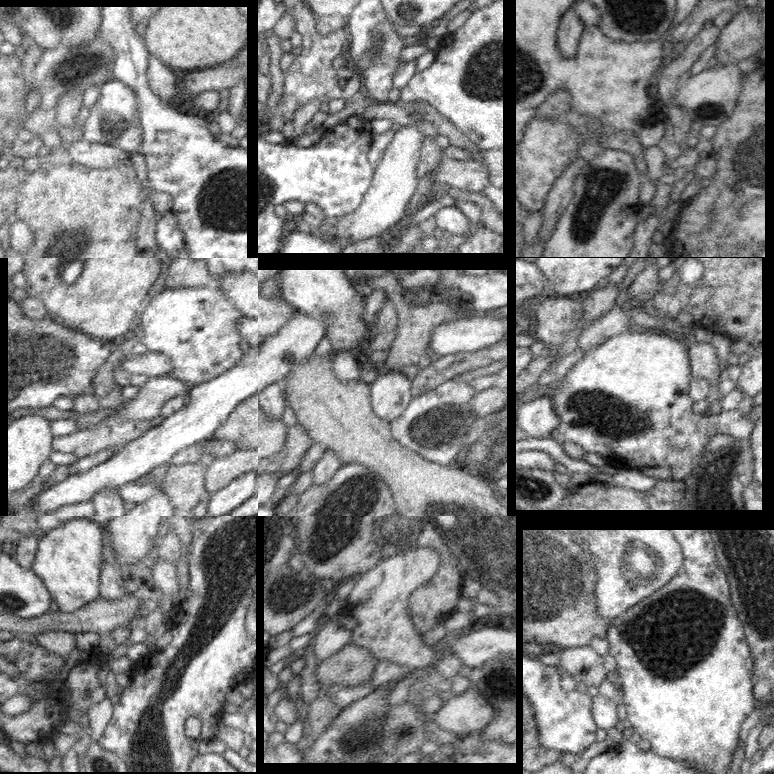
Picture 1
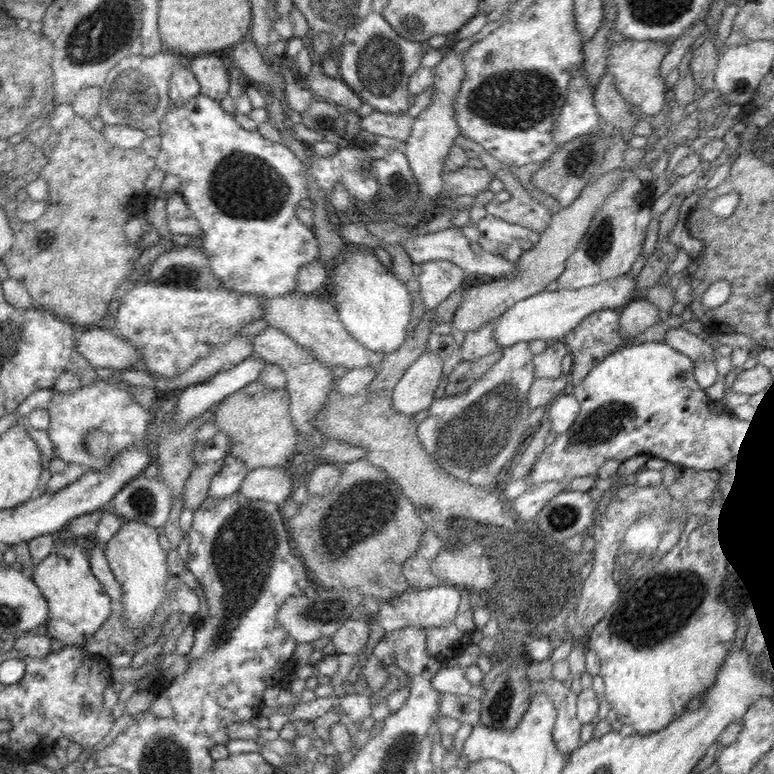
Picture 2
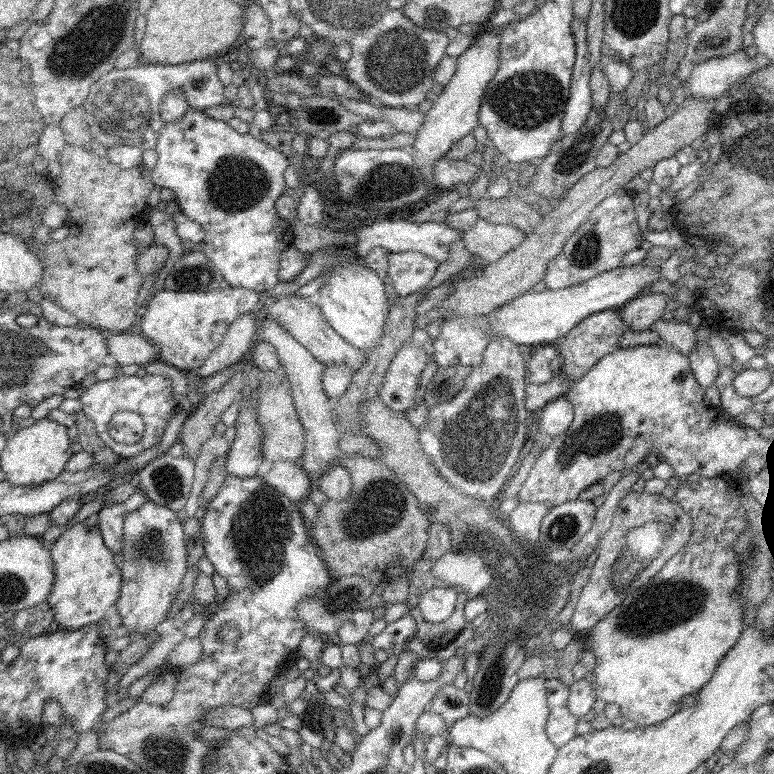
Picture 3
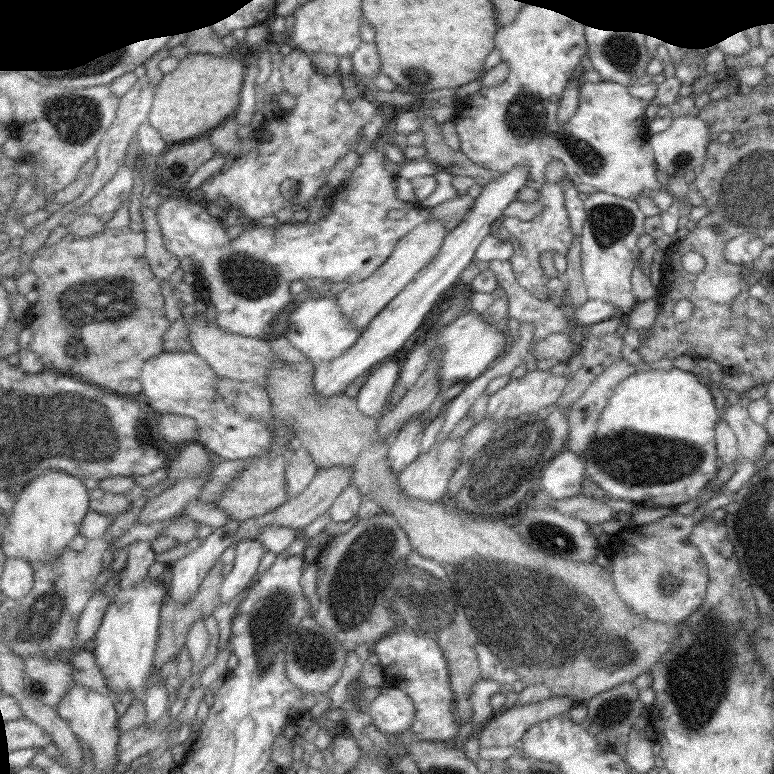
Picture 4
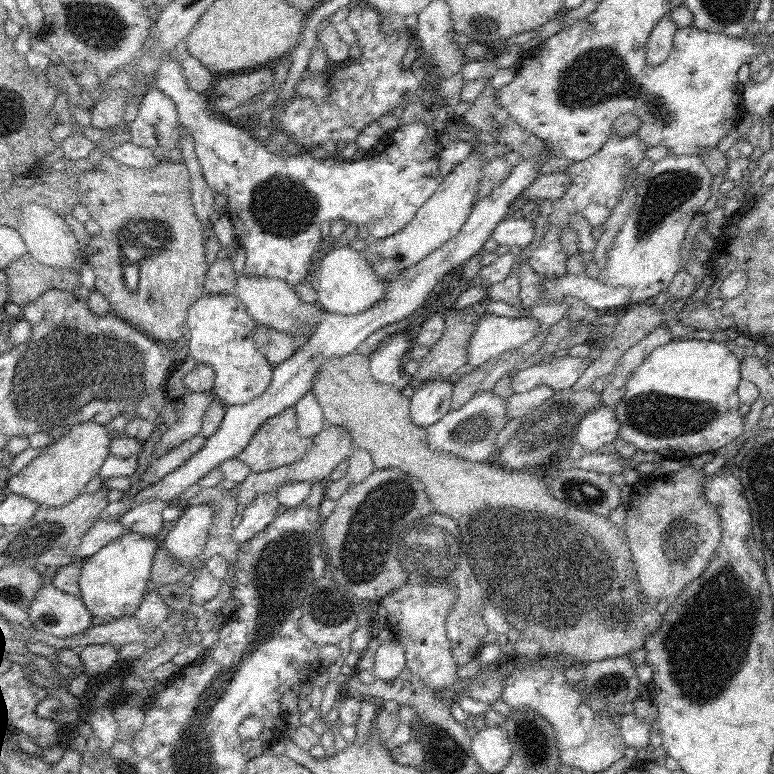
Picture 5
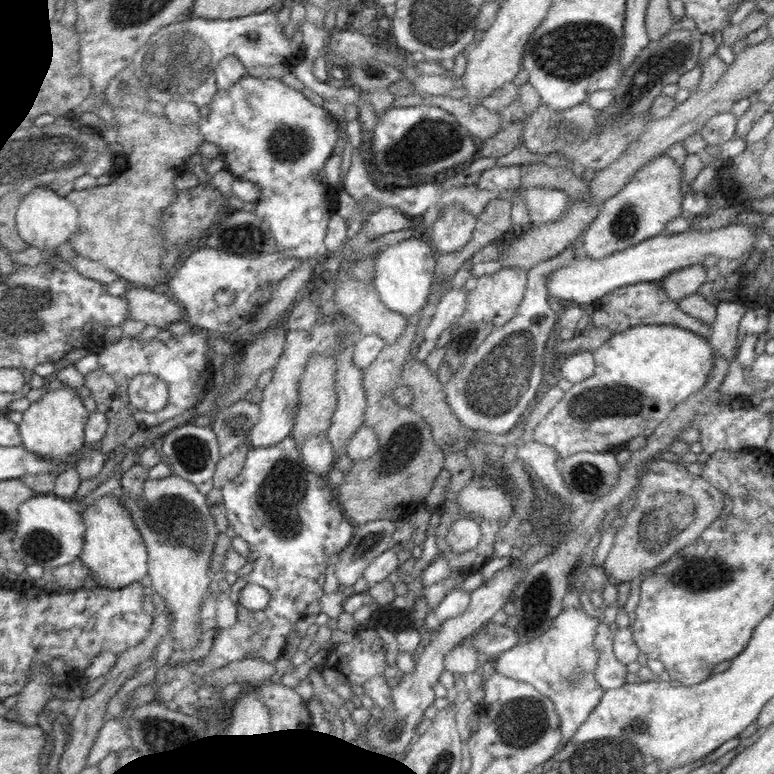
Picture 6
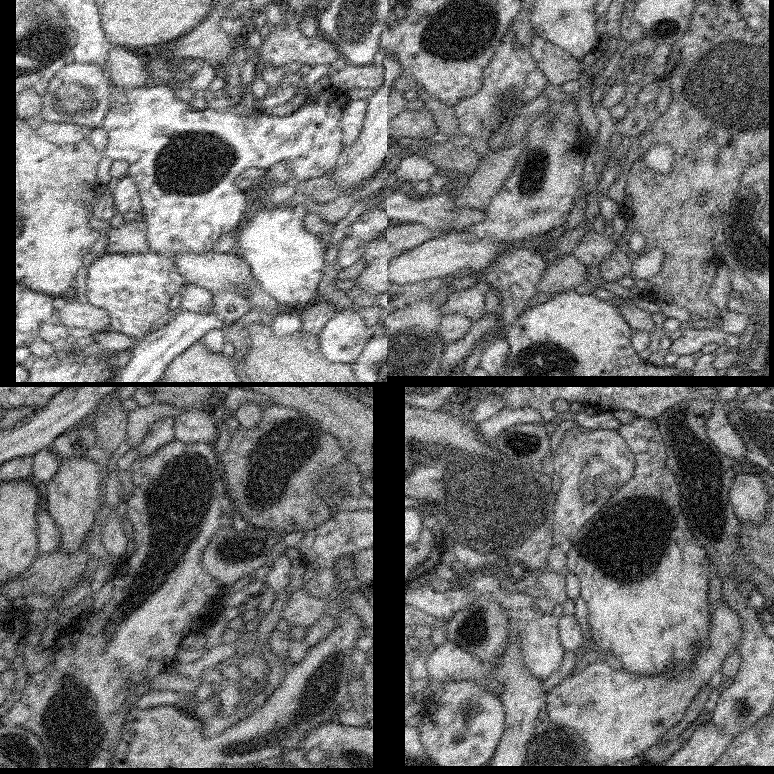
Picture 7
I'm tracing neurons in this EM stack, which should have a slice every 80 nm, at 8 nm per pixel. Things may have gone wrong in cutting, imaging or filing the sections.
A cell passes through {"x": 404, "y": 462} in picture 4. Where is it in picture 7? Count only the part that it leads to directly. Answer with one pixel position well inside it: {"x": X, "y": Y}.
{"x": 345, "y": 335}

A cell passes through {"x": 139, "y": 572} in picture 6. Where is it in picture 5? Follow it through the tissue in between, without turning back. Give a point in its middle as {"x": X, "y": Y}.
{"x": 111, "y": 581}

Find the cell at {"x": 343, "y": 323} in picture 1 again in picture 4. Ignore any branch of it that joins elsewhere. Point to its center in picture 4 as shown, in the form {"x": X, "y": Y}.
{"x": 317, "y": 329}

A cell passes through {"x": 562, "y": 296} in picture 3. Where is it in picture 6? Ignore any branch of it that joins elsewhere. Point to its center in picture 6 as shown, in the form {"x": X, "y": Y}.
{"x": 584, "y": 281}

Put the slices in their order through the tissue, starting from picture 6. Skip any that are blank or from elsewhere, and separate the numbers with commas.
6, 3, 2, 7, 1, 5, 4

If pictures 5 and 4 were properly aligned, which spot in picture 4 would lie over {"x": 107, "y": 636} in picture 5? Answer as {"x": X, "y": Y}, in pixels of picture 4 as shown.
{"x": 126, "y": 724}

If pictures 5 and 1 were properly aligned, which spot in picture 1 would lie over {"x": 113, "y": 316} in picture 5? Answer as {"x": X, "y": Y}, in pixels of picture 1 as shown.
{"x": 47, "y": 315}

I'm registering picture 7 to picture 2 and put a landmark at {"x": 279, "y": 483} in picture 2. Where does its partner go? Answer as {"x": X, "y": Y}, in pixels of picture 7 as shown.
{"x": 212, "y": 427}

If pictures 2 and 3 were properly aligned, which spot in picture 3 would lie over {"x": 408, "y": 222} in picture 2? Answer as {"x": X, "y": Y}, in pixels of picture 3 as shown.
{"x": 392, "y": 212}

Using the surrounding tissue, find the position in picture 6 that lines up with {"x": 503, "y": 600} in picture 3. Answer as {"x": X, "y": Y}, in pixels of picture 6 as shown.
{"x": 531, "y": 532}

